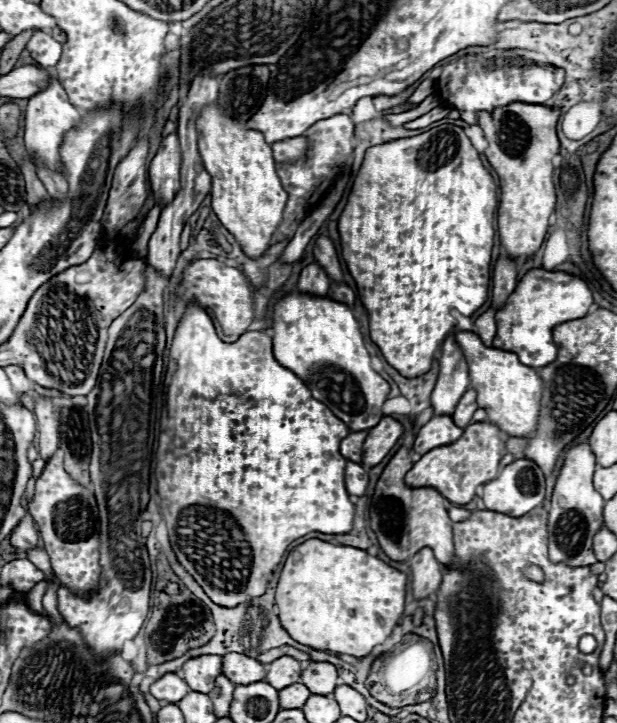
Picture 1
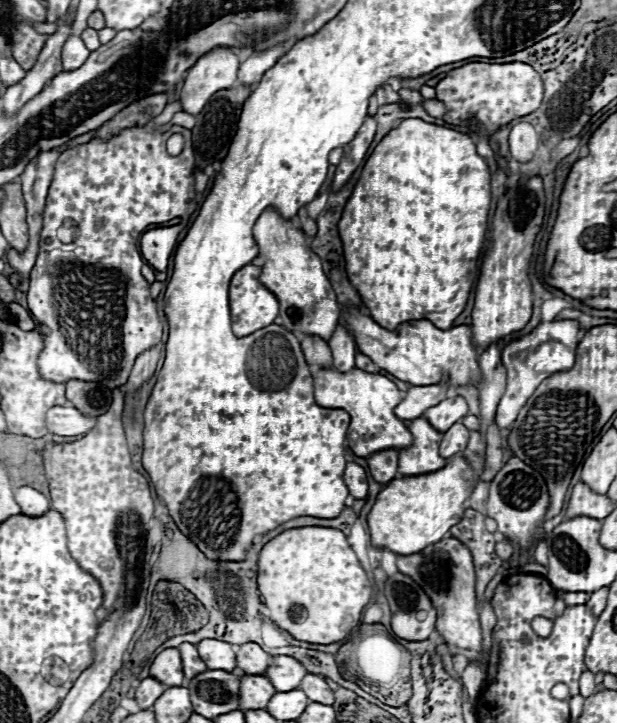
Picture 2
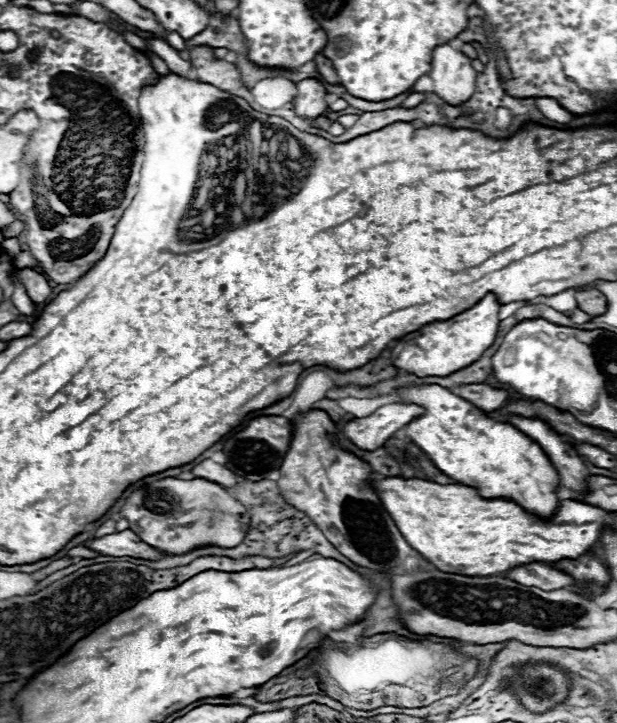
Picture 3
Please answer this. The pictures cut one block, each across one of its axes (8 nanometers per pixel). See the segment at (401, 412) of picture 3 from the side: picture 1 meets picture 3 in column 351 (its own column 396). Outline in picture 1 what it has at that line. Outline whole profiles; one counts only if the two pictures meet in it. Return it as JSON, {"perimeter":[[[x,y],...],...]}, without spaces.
{"perimeter":[[[384,416],[378,426],[368,430],[368,438],[364,442],[362,466],[370,470],[376,464],[380,464],[400,436],[402,436],[402,424],[390,416]]]}

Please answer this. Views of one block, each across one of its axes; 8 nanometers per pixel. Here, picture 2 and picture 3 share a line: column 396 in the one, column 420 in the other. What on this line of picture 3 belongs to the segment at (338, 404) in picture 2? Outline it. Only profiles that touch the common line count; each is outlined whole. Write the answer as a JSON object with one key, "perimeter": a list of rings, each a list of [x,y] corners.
{"perimeter":[[[438,384],[412,386],[400,390],[400,394],[404,402],[422,404],[426,408],[426,416],[412,420],[404,434],[442,474],[458,484],[476,488],[482,498],[512,500],[544,520],[554,516],[560,506],[560,476],[536,440],[530,440],[530,436],[508,422],[488,418],[482,410]]]}

